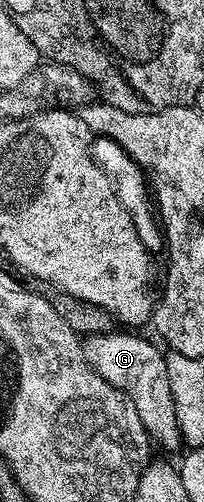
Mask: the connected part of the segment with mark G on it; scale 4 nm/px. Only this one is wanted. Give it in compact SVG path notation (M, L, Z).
M106 332L88 335L81 343L81 354L84 356L86 364L96 374L103 376L103 380L107 380L107 384L111 384L119 392L123 392L127 396L127 400L131 400L131 404L135 404L135 412L139 412L139 420L143 420L143 428L156 445L158 442L165 450L179 449L178 451L180 451L183 446L183 439L175 412L175 400L171 396L171 380L167 376L167 364L162 347L156 341L153 343L148 342L145 338L140 338L137 335L140 333L137 332L117 333Z

